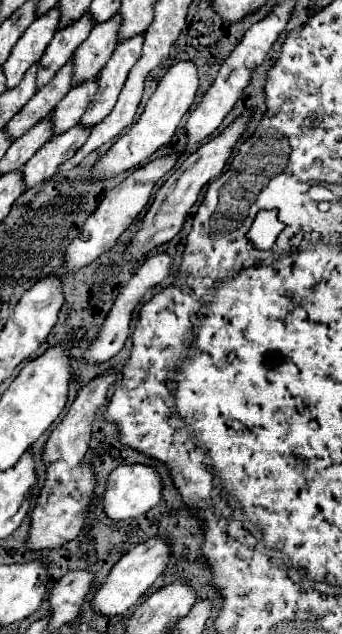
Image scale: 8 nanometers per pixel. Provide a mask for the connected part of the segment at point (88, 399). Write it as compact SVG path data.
M107 372L107 374L91 380L87 386L81 388L81 392L77 394L77 398L71 404L69 412L65 414L65 418L61 420L61 424L51 432L49 440L43 446L43 462L47 466L53 464L55 460L65 460L69 466L77 466L83 460L83 456L85 456L85 452L89 448L89 440L91 440L91 422L93 422L95 412L99 410L99 406L105 402L107 390L109 390L109 386L113 382L115 382L115 374Z

